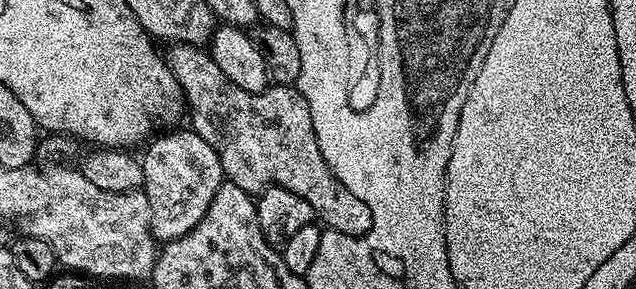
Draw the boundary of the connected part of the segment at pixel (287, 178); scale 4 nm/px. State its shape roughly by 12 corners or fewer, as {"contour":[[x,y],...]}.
{"contour":[[202,47],[167,61],[191,129],[257,196],[287,188],[361,238],[371,208],[319,152],[307,100],[231,84]]}

